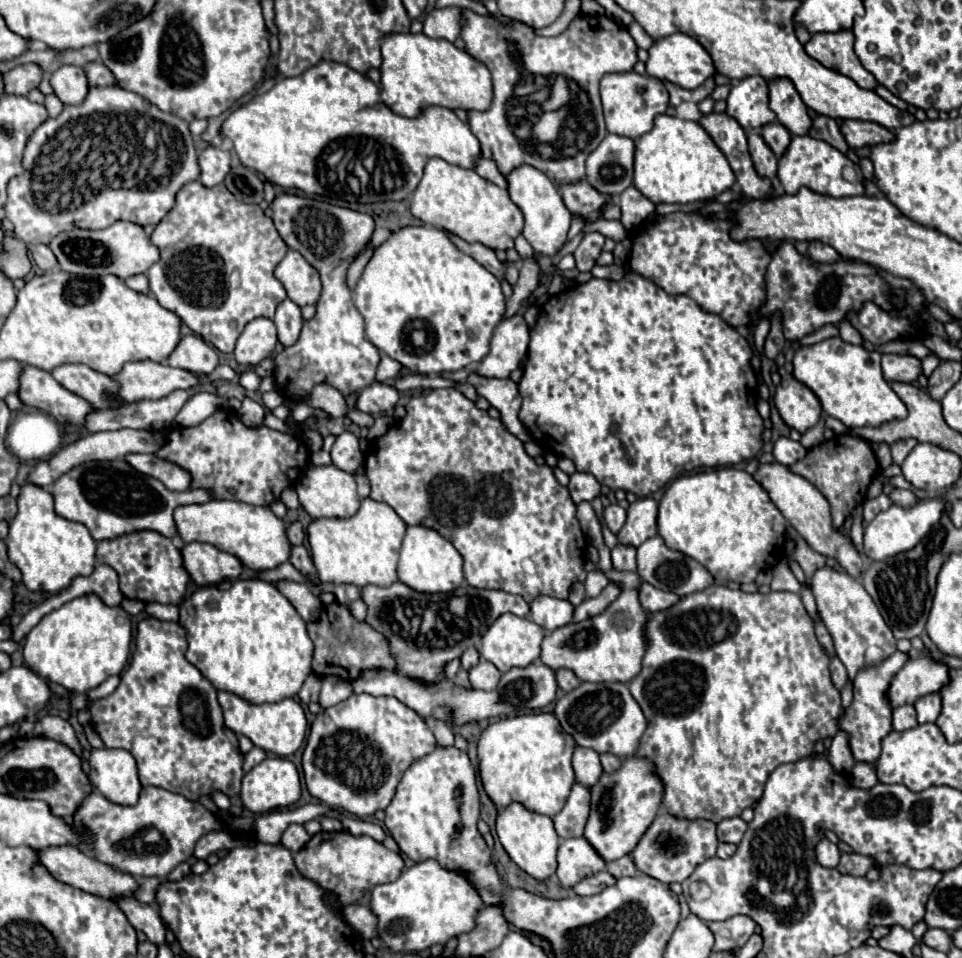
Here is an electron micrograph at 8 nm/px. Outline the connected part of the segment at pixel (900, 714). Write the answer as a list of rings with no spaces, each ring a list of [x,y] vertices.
[[[906,704],[906,706],[896,708],[894,710],[894,718],[892,718],[892,726],[894,726],[894,730],[910,730],[910,728],[918,726],[914,706]]]

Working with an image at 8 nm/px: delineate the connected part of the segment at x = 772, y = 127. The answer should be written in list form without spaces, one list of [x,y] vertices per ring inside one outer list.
[[[772,122],[772,124],[766,124],[760,132],[766,140],[766,144],[772,148],[772,152],[776,152],[776,156],[784,156],[786,150],[788,150],[788,144],[792,140],[792,134],[786,126],[782,126],[780,122]]]

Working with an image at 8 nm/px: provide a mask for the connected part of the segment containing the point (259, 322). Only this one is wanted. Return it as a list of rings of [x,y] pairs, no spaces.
[[[254,318],[240,334],[234,358],[242,366],[256,366],[268,358],[276,346],[276,328],[270,318]]]

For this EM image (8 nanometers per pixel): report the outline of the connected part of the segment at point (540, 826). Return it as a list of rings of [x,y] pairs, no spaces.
[[[514,802],[508,808],[504,808],[496,818],[496,832],[498,838],[508,852],[508,856],[532,878],[536,880],[548,880],[556,874],[556,850],[558,850],[558,834],[554,830],[550,816],[540,816],[536,812],[526,810],[522,804]]]

